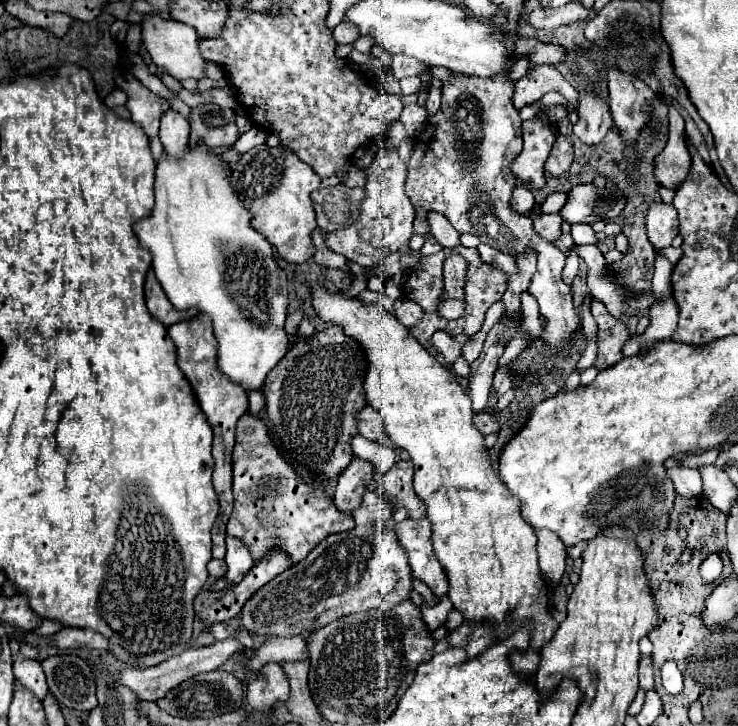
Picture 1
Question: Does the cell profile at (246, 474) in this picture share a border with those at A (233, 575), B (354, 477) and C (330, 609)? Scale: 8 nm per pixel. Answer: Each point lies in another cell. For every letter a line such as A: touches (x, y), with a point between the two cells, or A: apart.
A: touches (243, 544)
B: touches (339, 509)
C: touches (327, 537)

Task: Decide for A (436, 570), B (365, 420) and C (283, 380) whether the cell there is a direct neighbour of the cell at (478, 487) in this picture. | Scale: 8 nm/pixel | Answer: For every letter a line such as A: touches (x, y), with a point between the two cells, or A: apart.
A: touches (437, 557)
B: touches (375, 408)
C: touches (364, 353)

